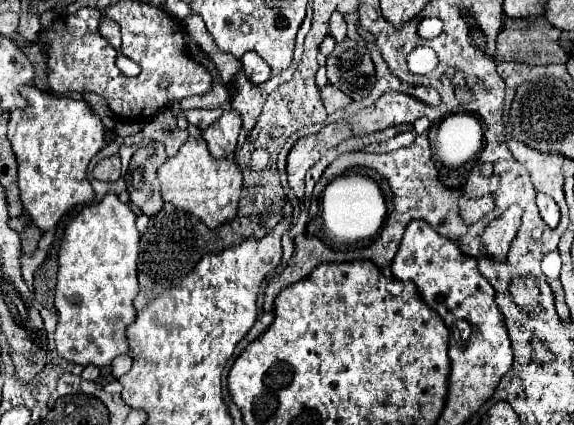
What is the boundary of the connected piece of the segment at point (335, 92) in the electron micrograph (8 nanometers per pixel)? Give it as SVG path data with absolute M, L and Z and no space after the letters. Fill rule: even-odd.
M331 84L321 88L321 98L323 98L323 104L327 108L327 114L333 114L335 110L341 110L353 102L347 94L343 94L339 88L335 88Z

